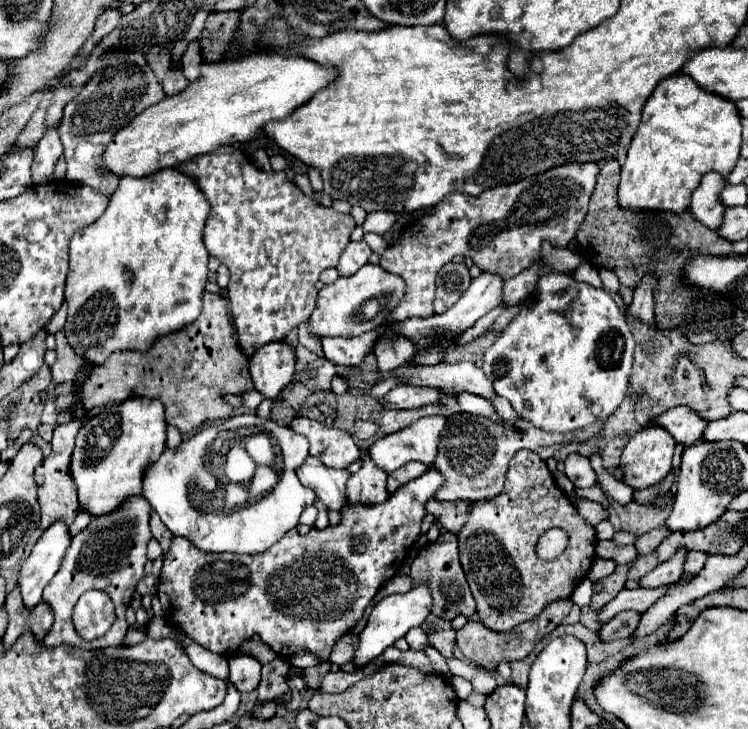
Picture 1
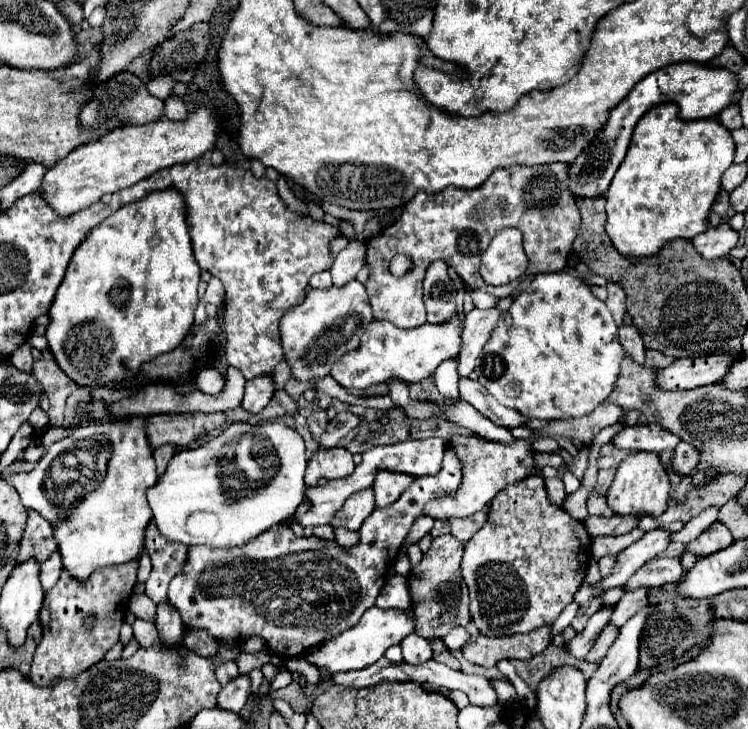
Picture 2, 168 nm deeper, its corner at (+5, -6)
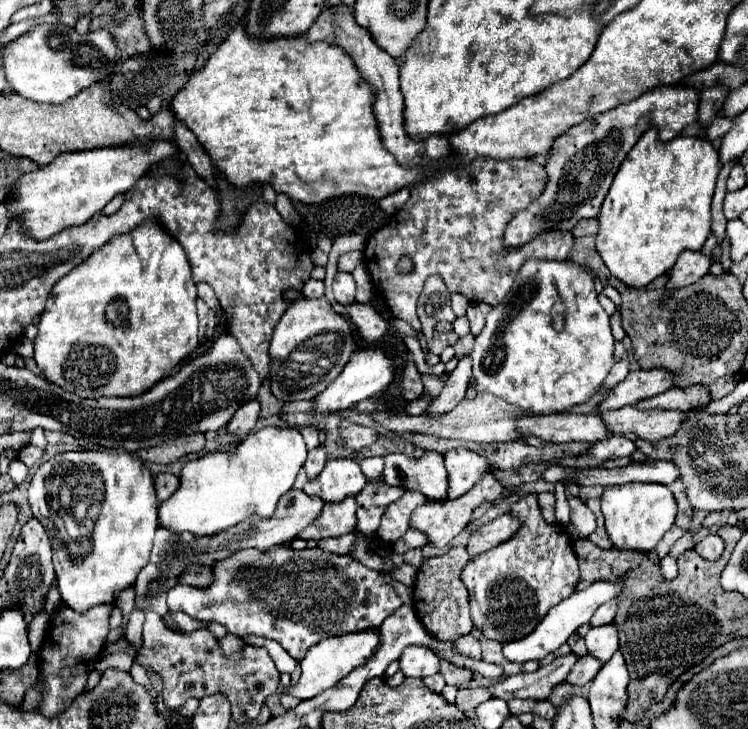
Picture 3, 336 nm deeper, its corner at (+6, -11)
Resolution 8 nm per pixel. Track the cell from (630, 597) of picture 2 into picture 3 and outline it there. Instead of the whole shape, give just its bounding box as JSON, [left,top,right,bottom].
[586,622,618,662]

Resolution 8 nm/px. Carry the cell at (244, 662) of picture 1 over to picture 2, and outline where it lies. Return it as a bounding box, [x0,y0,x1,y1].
[217,675,249,713]

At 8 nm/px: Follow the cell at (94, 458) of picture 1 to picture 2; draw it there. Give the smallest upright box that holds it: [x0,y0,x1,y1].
[7,419,157,583]

